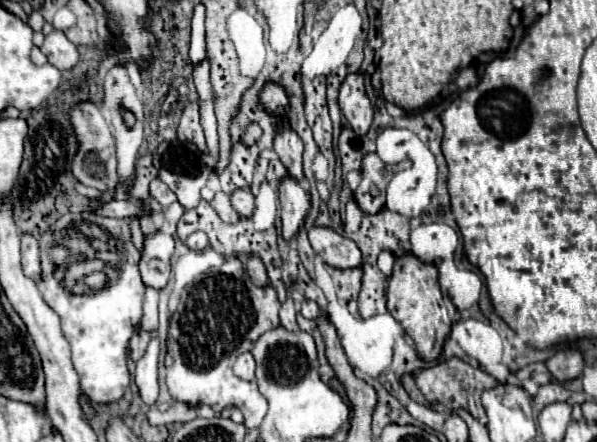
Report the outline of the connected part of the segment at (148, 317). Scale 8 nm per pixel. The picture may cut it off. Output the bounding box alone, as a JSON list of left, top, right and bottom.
[141,286,159,332]

